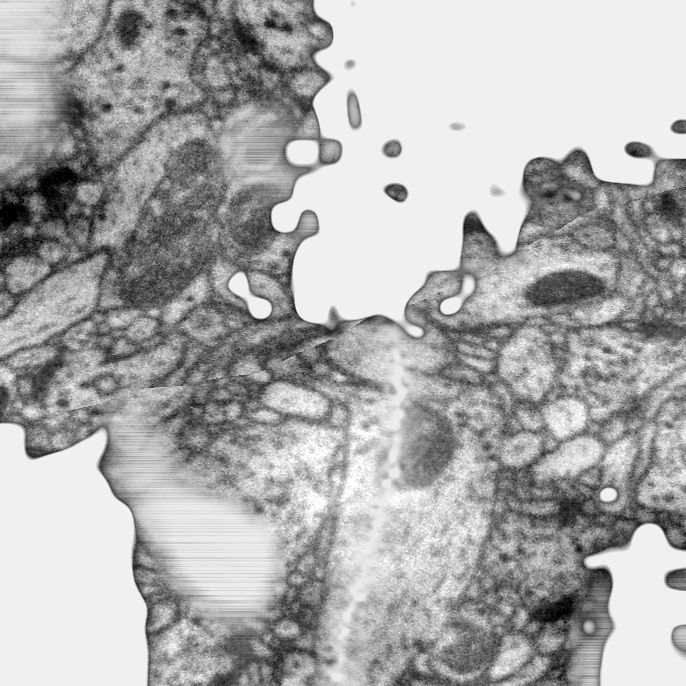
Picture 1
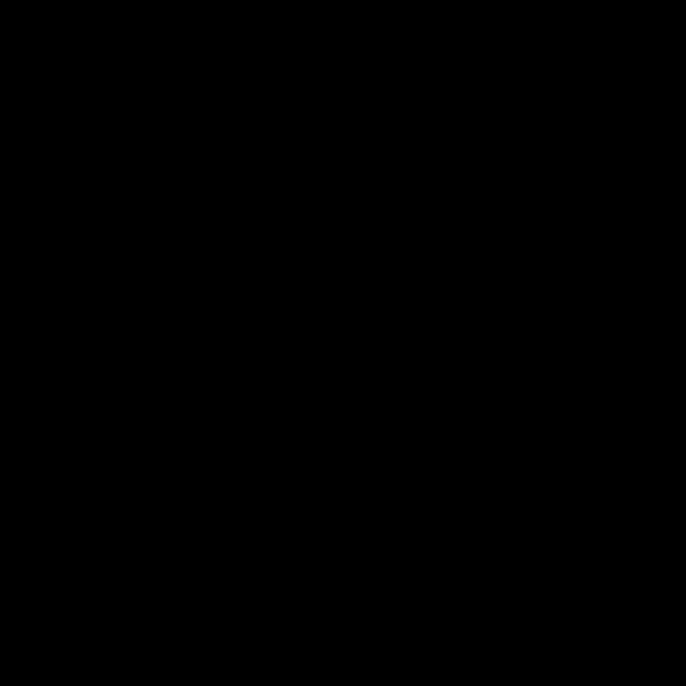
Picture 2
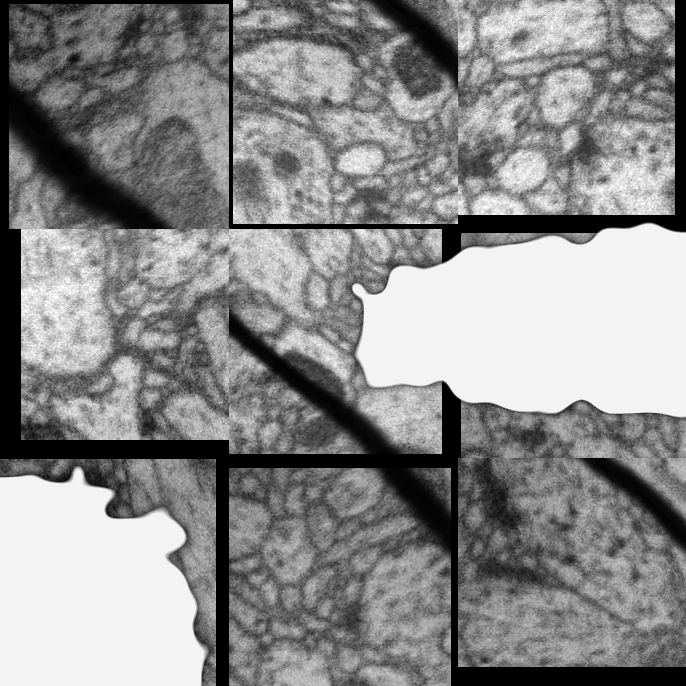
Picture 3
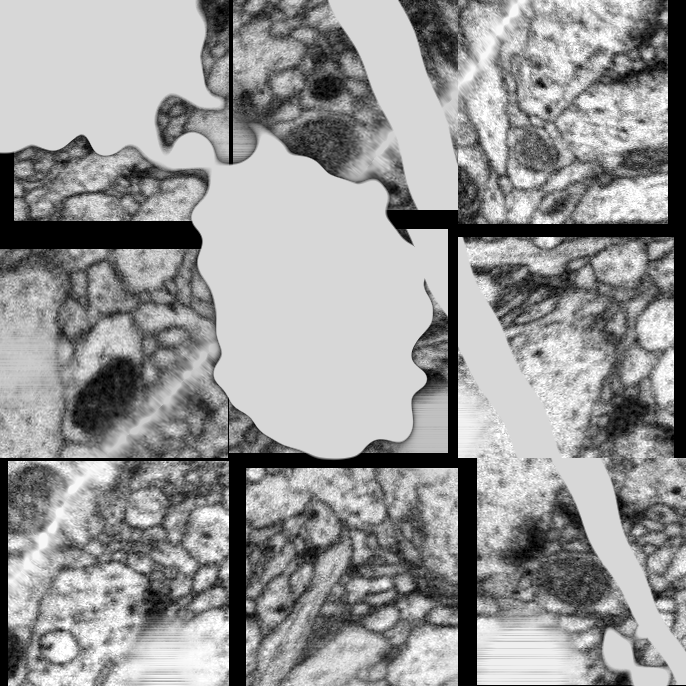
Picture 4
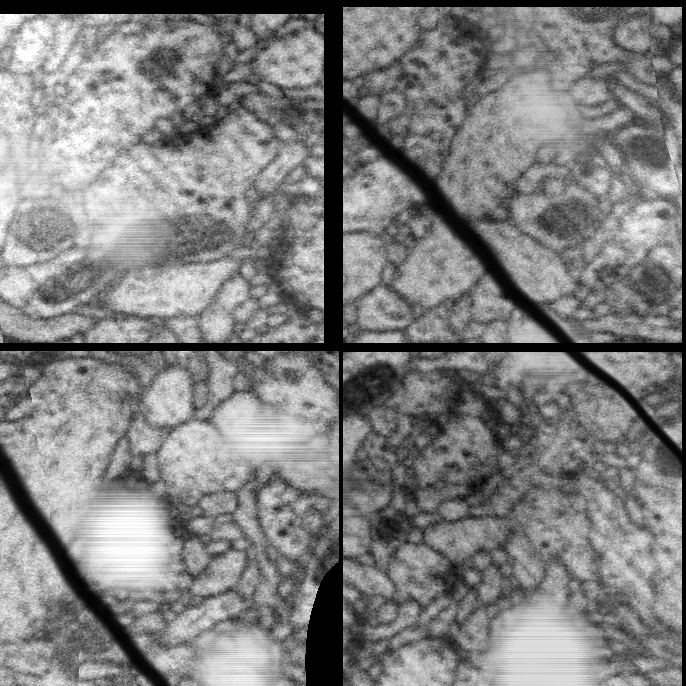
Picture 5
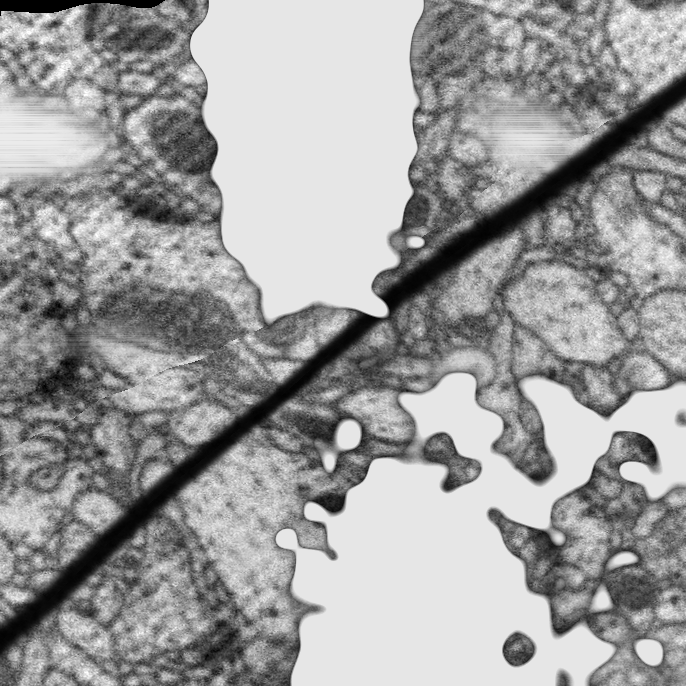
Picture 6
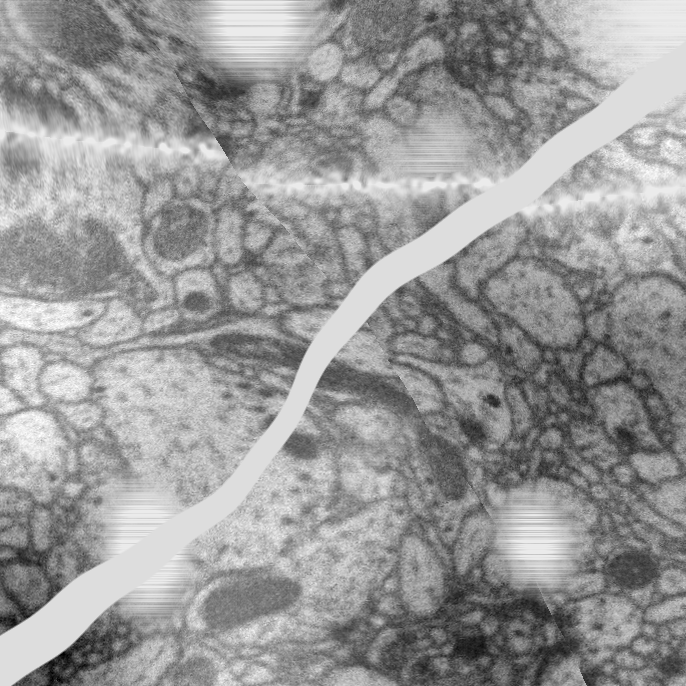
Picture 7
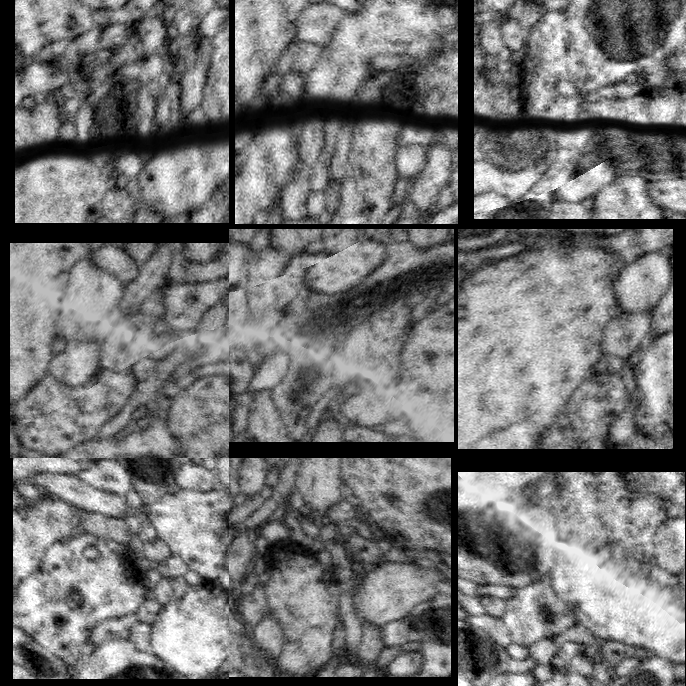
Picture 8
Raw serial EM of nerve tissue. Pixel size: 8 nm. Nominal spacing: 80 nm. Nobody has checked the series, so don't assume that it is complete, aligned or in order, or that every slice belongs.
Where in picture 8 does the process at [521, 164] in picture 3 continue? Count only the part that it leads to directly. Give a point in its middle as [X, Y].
[641, 284]

